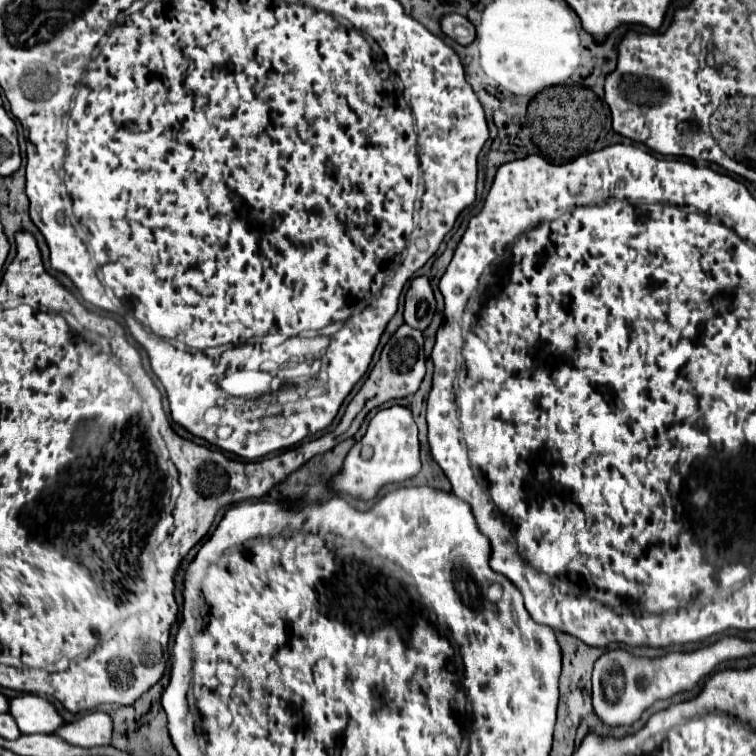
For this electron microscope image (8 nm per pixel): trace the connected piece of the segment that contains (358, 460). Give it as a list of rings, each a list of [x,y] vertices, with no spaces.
[[[393,406],[377,412],[369,422],[365,436],[351,448],[345,458],[343,472],[333,478],[333,488],[337,492],[345,492],[363,500],[369,500],[377,494],[377,490],[387,482],[403,482],[405,478],[413,478],[421,470],[419,460],[419,438],[417,424],[409,408]]]

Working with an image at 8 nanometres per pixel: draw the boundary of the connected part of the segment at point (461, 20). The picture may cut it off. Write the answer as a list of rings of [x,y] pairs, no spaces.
[[[445,14],[441,18],[441,30],[461,46],[467,46],[475,40],[475,26],[461,14]]]

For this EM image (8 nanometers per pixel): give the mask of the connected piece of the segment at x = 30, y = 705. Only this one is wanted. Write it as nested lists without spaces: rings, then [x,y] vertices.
[[[33,694],[15,696],[9,700],[9,710],[21,734],[53,734],[63,726],[63,718],[57,710],[43,698]]]

